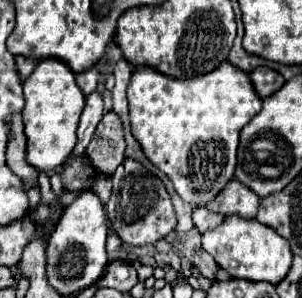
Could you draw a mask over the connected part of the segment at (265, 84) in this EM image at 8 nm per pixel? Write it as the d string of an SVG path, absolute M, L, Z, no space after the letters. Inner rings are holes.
M258 67L250 73L250 81L258 93L260 99L270 97L274 91L278 91L284 85L284 79L280 73L268 69L268 67Z

